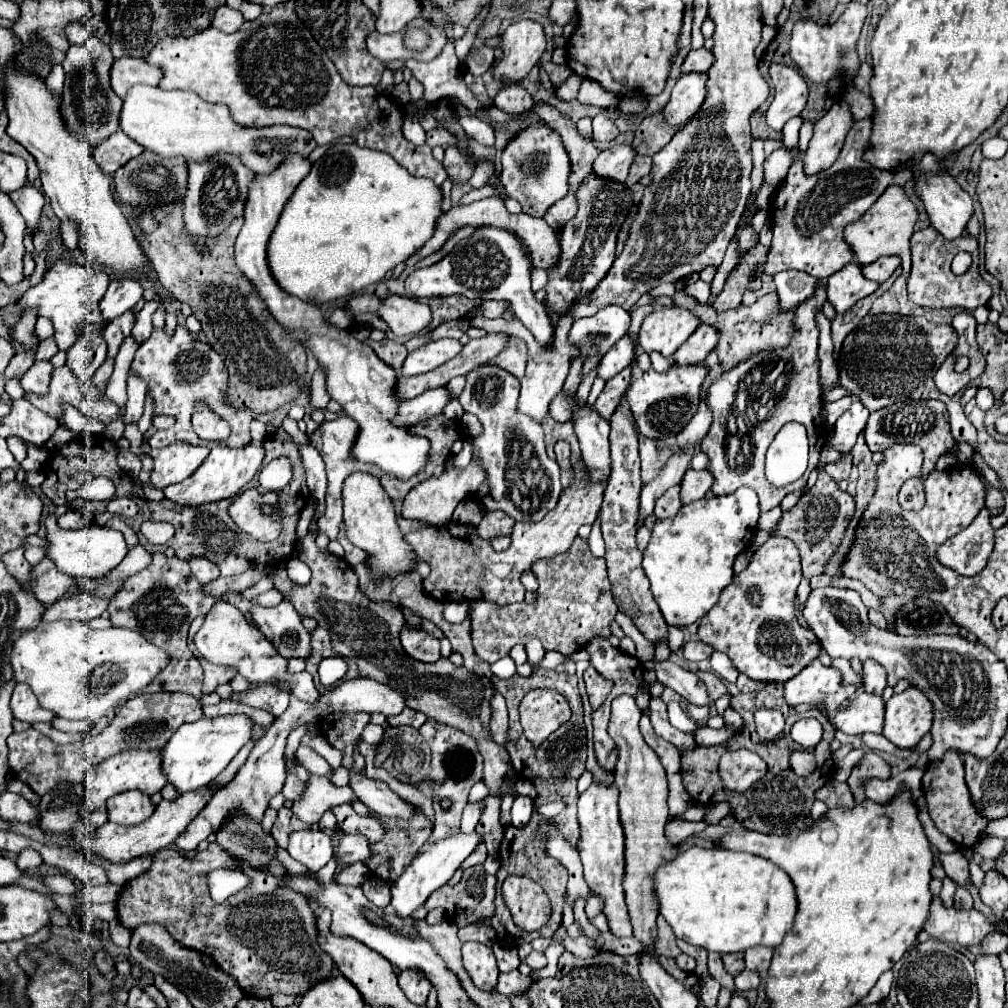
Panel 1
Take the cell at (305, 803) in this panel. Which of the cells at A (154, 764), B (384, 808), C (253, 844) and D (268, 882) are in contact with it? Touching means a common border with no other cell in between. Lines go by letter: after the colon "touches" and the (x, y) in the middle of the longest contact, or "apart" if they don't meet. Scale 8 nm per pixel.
A: apart
B: touches (354, 791)
C: apart
D: apart

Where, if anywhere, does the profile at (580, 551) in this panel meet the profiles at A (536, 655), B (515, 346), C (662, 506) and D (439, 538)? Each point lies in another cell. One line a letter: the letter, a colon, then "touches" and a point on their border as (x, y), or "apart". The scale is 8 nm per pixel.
A: touches (539, 641)
B: apart
C: apart
D: touches (495, 602)

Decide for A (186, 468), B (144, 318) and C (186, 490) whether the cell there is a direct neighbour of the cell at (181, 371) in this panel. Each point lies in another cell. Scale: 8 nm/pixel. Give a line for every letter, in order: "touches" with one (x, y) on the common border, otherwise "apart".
A: touches (182, 441)
B: touches (148, 337)
C: touches (237, 447)

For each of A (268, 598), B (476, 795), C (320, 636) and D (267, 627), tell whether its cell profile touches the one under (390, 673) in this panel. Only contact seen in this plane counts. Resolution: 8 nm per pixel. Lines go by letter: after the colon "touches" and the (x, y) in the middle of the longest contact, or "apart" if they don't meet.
A: touches (280, 592)
B: touches (486, 788)
C: touches (329, 637)
D: touches (293, 606)

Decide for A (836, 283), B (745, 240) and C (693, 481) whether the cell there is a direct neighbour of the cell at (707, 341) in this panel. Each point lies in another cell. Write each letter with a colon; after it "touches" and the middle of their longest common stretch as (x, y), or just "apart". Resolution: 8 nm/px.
A: apart
B: apart
C: apart

